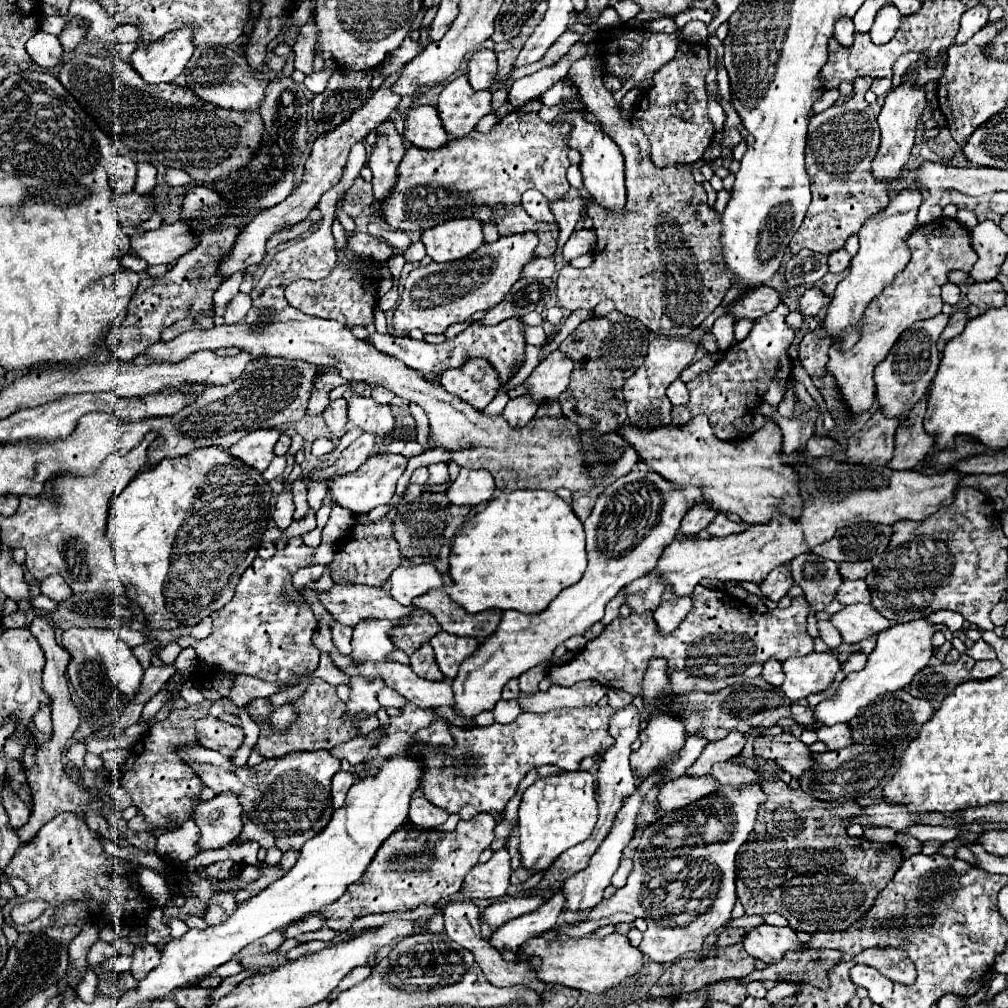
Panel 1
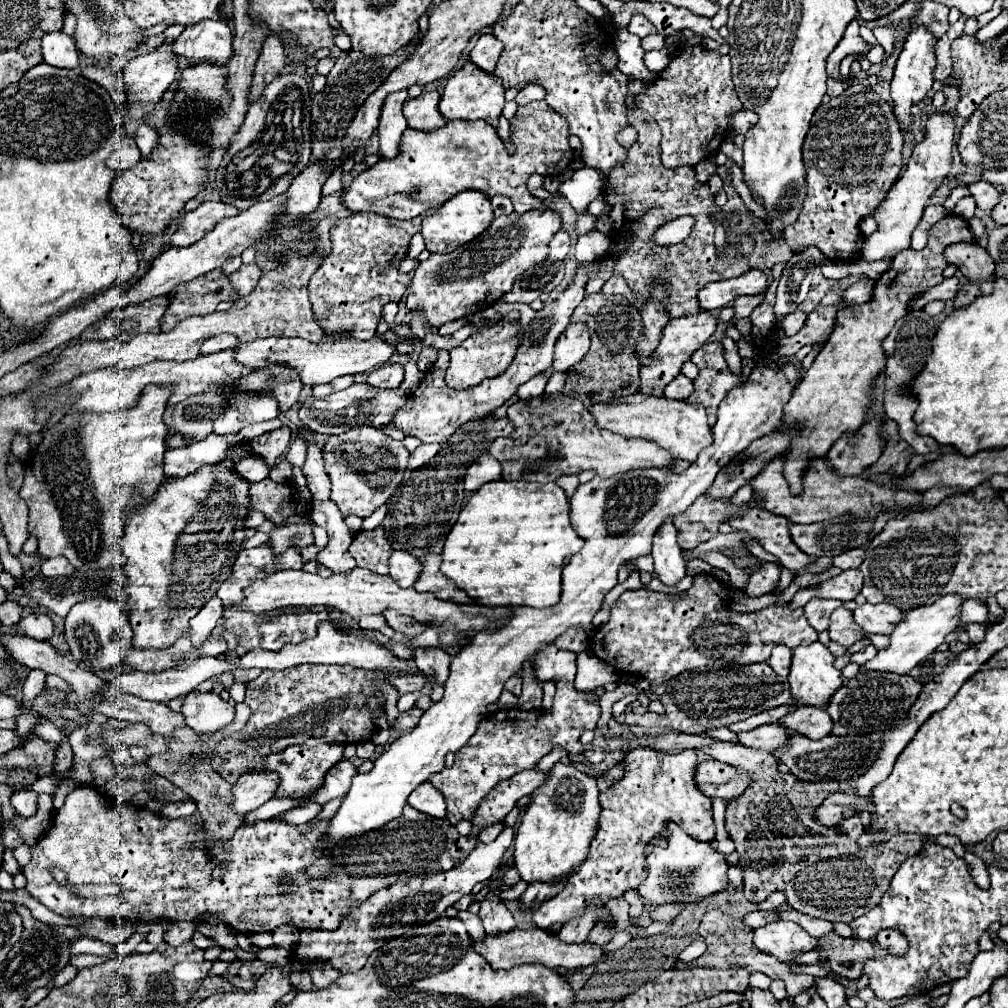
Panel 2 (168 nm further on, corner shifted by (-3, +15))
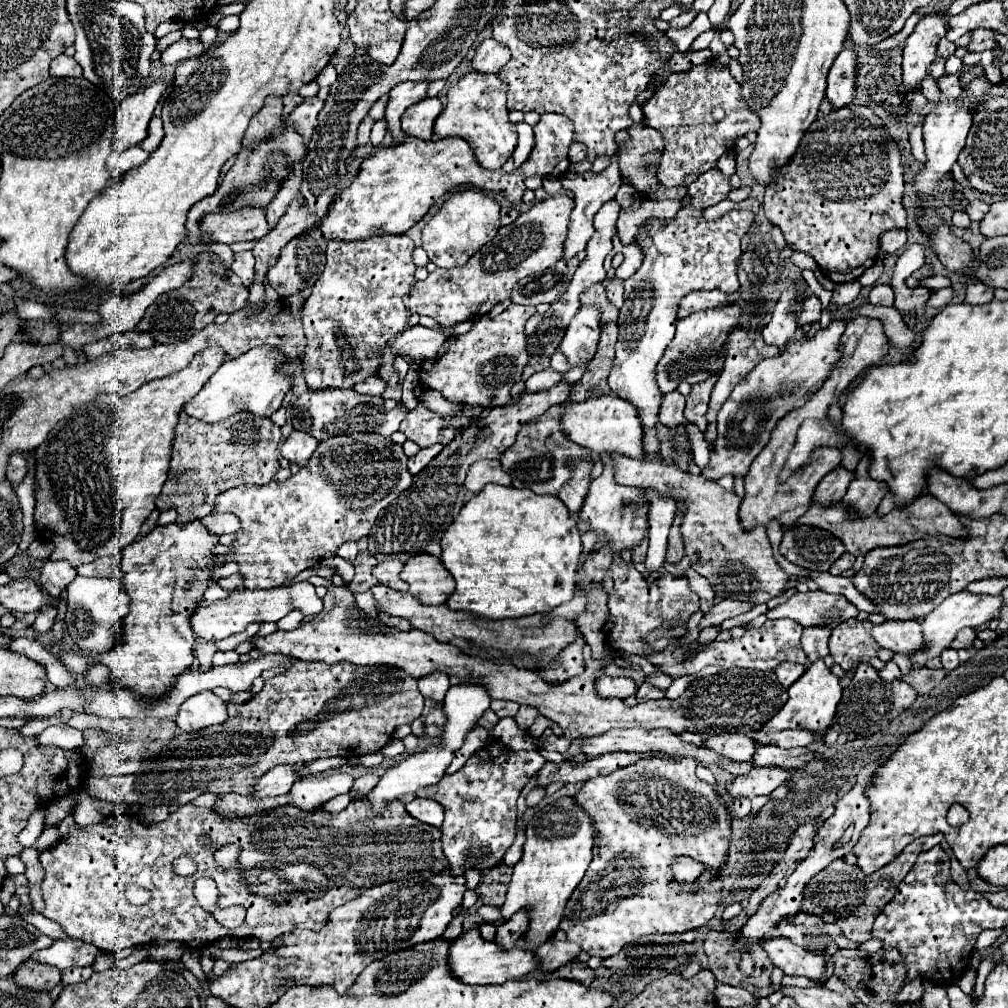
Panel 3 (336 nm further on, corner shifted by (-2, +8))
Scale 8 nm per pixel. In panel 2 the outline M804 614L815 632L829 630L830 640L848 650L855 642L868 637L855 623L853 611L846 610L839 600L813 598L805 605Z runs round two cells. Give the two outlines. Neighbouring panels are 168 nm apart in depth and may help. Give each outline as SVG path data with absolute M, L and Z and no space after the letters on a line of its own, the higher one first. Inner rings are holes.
M813 598L805 605L804 614L815 632L821 633L829 629L831 613L841 606L839 600Z
M843 605L831 613L828 630L830 640L845 646L848 650L851 650L849 646L855 642L868 637L864 630L855 623L853 611L846 610Z

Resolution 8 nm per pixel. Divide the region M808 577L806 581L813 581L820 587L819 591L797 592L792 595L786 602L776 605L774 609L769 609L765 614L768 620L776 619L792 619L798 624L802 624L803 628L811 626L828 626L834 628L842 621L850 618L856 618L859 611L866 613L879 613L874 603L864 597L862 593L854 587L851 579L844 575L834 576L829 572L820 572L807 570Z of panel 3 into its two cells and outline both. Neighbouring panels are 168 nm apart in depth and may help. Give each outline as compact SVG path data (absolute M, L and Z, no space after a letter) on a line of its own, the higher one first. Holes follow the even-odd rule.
M807 570L808 577L805 578L806 581L813 581L820 587L820 590L826 591L826 593L838 593L839 595L845 595L859 611L864 611L866 613L879 613L874 603L864 597L862 593L854 587L851 579L844 577L844 575L834 576L829 572L820 572L814 570Z
M826 591L797 592L786 602L769 609L765 614L768 620L792 619L803 628L828 626L834 628L842 621L856 618L859 609L845 595Z

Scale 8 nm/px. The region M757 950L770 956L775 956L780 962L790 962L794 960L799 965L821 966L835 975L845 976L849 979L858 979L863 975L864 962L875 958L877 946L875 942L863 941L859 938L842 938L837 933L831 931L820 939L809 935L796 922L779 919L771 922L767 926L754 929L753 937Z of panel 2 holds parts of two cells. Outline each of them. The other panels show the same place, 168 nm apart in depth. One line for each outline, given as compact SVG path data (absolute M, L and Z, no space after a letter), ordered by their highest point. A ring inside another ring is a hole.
M779 919L767 926L754 929L757 950L775 956L780 962L790 962L802 953L818 947L818 939L809 935L796 922Z
M831 931L818 939L818 947L797 955L794 962L799 965L821 966L835 975L849 979L858 979L863 975L864 962L875 958L875 942L859 938L842 938Z

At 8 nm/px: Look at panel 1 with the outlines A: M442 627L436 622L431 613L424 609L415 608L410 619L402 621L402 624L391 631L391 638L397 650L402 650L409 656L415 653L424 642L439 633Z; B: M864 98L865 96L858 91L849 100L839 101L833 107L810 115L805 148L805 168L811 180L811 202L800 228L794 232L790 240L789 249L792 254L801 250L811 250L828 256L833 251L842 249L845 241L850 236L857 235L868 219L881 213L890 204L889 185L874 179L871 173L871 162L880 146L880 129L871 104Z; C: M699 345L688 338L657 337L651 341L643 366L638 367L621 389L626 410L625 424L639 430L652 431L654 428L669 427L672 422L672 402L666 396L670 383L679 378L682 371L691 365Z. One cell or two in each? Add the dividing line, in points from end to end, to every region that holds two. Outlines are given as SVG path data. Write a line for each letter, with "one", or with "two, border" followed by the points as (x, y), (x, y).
A: one
B: one
C: one

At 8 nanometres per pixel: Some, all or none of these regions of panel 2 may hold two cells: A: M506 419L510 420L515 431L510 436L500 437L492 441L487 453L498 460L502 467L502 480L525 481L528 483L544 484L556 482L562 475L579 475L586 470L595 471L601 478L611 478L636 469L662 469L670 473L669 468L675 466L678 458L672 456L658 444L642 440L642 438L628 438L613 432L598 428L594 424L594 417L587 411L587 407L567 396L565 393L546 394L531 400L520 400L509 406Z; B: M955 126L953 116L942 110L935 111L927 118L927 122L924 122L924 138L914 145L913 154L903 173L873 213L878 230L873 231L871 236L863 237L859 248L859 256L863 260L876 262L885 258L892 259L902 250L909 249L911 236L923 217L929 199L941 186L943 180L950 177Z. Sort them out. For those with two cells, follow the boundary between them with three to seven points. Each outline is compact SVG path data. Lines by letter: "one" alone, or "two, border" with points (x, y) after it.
A: one
B: one

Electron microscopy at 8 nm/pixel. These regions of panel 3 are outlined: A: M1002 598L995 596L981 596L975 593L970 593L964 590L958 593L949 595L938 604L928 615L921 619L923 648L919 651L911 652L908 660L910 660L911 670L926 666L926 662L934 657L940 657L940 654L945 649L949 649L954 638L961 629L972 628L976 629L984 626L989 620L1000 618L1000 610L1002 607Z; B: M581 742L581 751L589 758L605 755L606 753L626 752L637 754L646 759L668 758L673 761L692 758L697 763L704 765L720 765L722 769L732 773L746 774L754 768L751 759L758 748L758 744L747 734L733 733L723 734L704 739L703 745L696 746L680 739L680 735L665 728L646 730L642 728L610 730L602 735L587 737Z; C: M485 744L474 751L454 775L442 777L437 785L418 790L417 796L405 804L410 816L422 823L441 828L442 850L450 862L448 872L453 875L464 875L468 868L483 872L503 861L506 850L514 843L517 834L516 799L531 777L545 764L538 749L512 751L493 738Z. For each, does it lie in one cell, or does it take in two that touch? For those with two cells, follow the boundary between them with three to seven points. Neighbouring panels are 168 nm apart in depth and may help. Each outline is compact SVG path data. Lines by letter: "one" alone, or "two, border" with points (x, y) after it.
A: one
B: two, border (702, 745), (717, 750), (728, 758), (750, 762)
C: two, border (416, 796), (433, 798), (443, 808), (444, 817), (441, 827)

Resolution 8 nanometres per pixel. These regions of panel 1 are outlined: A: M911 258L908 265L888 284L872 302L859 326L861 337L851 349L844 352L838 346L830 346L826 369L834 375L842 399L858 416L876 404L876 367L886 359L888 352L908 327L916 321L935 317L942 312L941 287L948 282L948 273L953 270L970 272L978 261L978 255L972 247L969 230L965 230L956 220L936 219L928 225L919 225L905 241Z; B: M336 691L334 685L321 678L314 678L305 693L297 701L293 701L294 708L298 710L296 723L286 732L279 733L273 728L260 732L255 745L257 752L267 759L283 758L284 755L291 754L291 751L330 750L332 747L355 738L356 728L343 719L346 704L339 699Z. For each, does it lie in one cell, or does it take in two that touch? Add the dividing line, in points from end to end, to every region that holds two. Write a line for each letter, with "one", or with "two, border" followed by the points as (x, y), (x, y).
A: one
B: one

